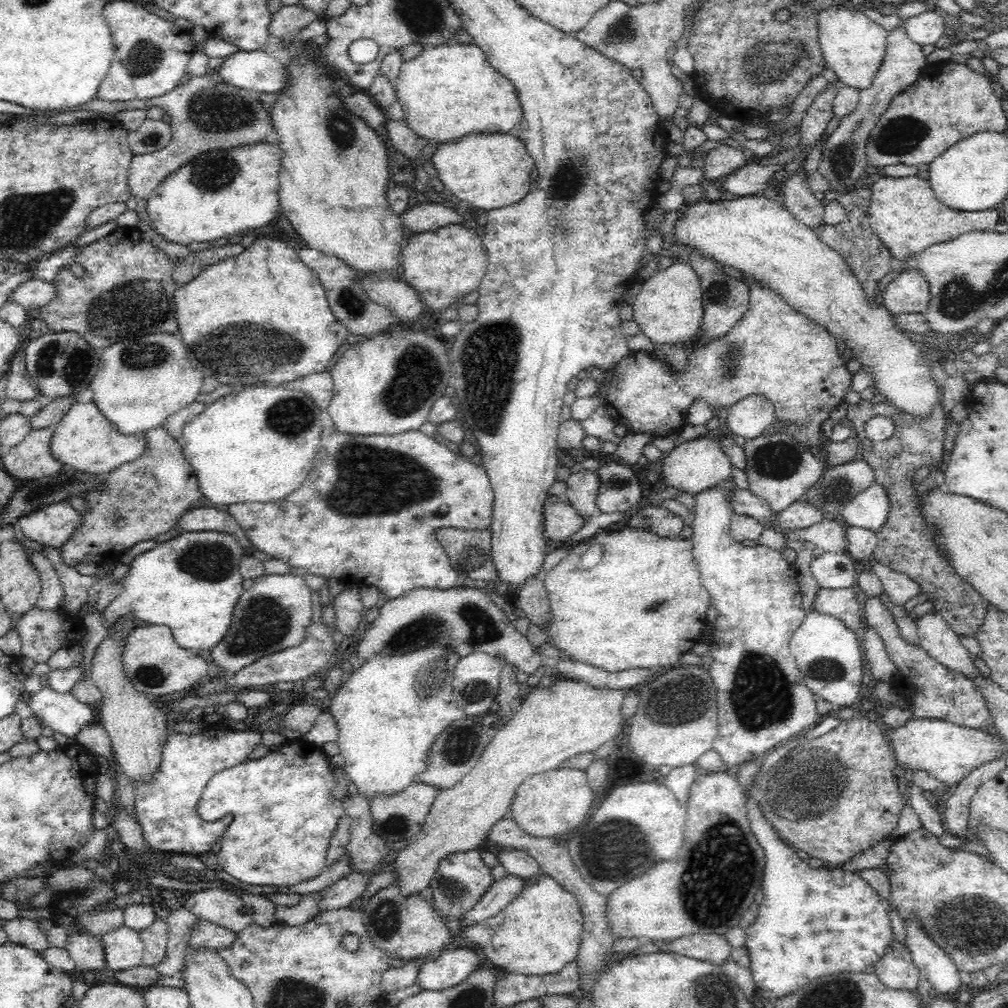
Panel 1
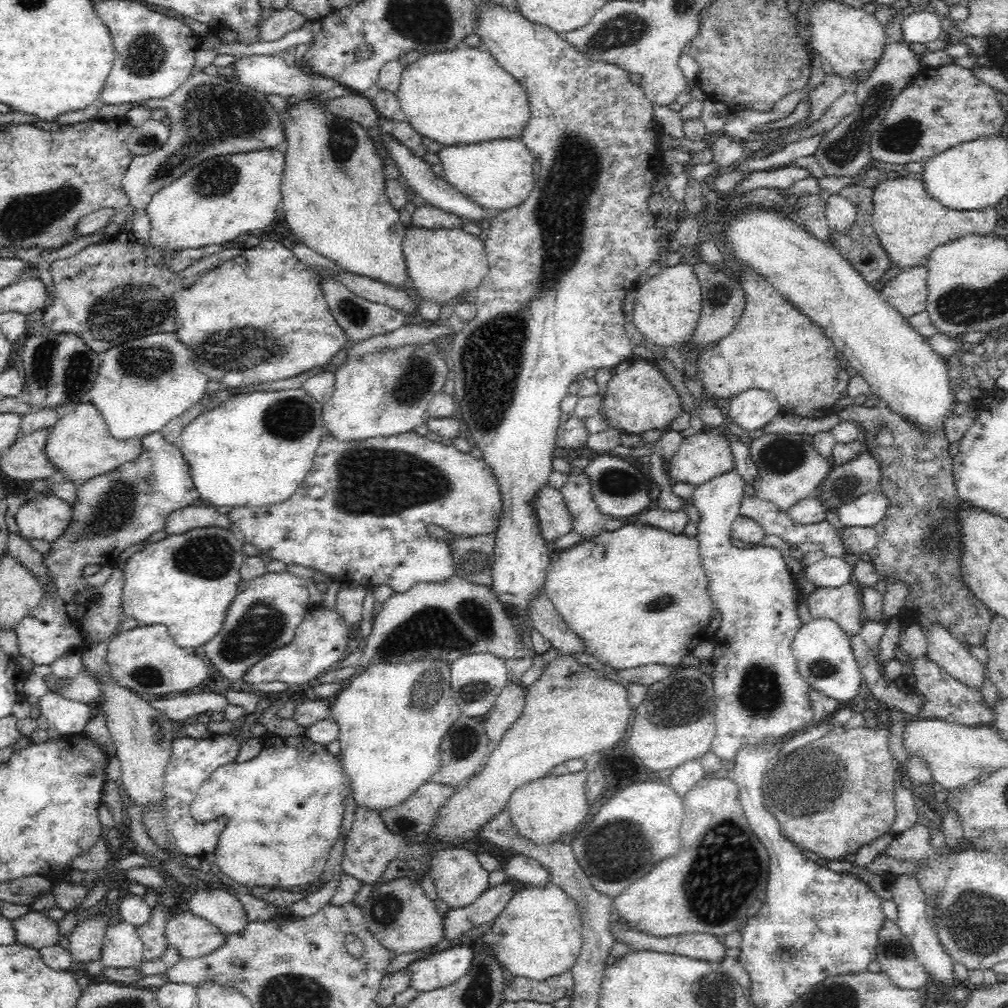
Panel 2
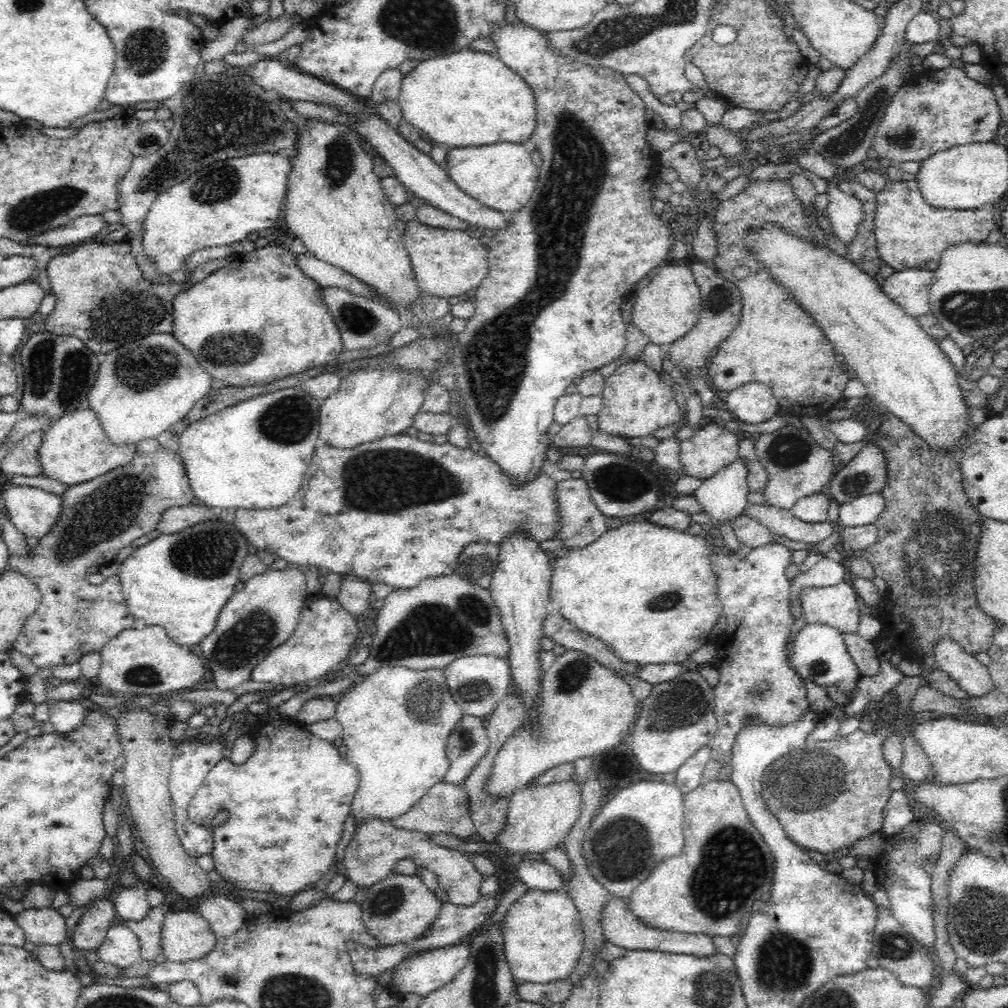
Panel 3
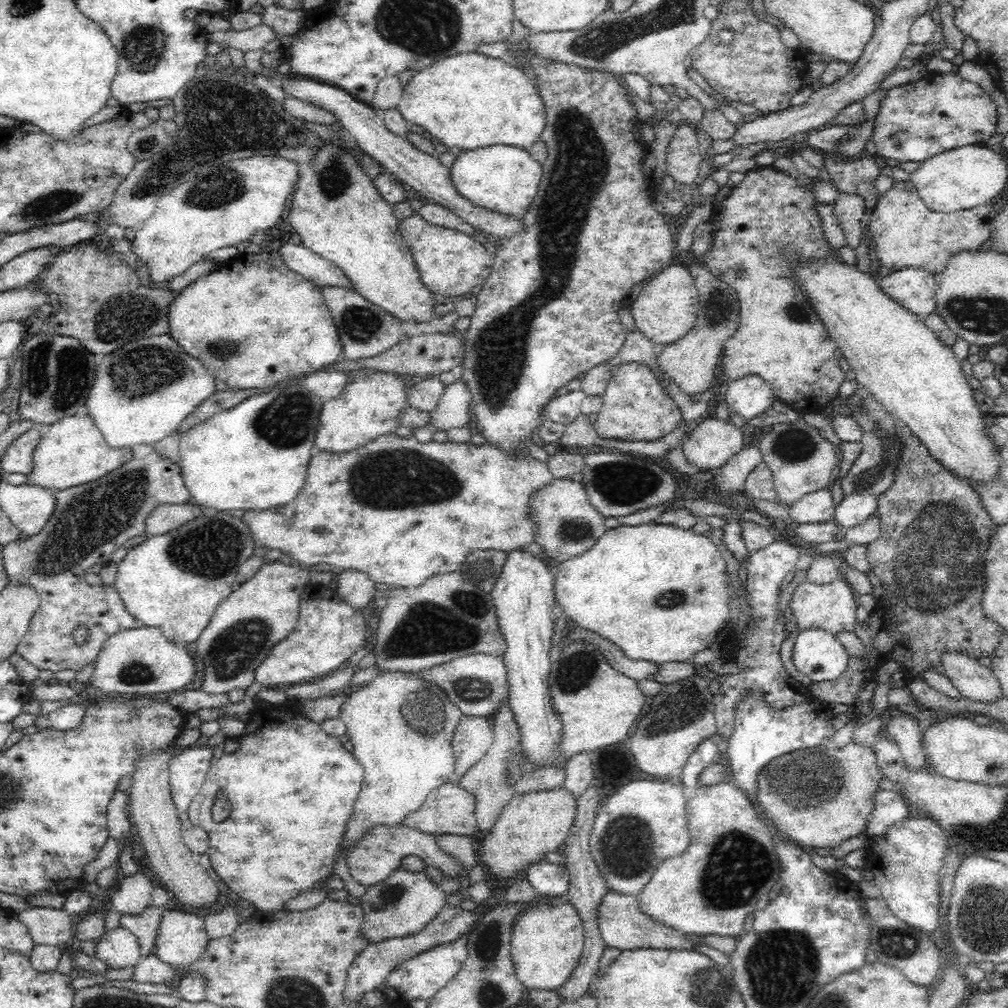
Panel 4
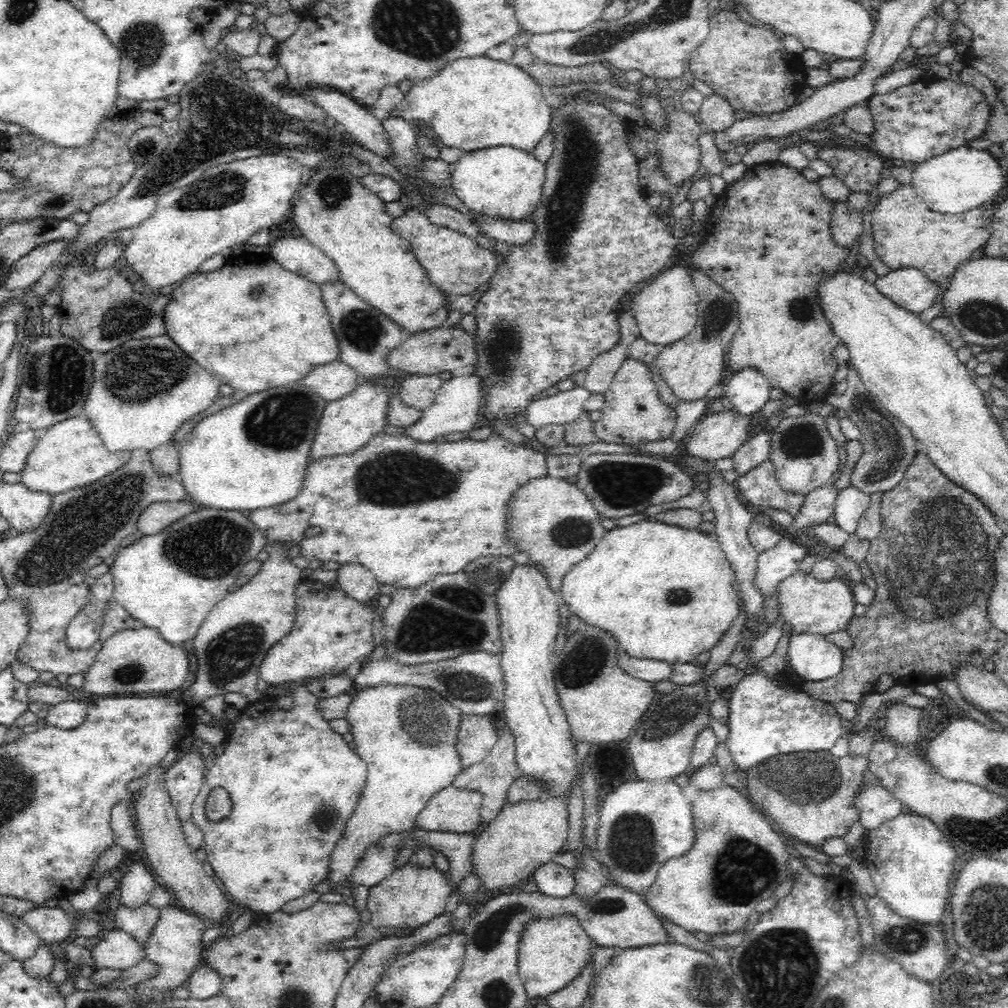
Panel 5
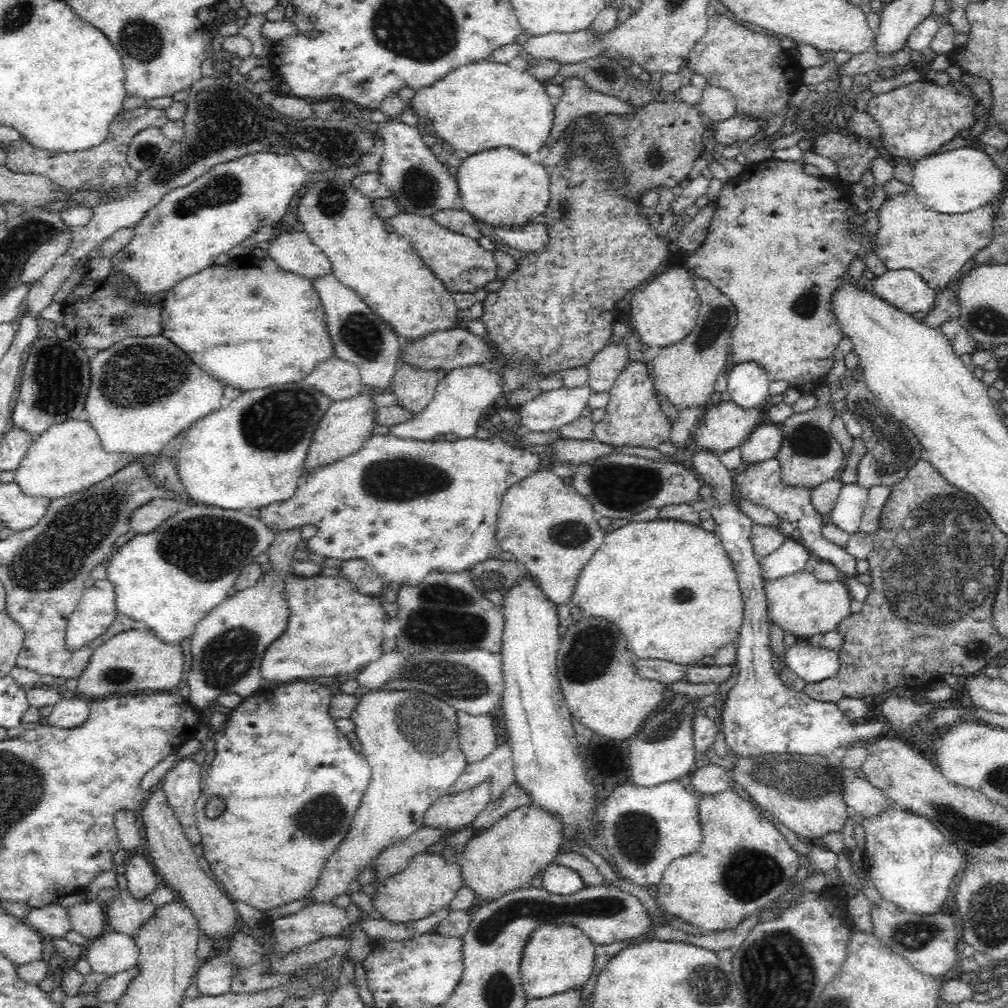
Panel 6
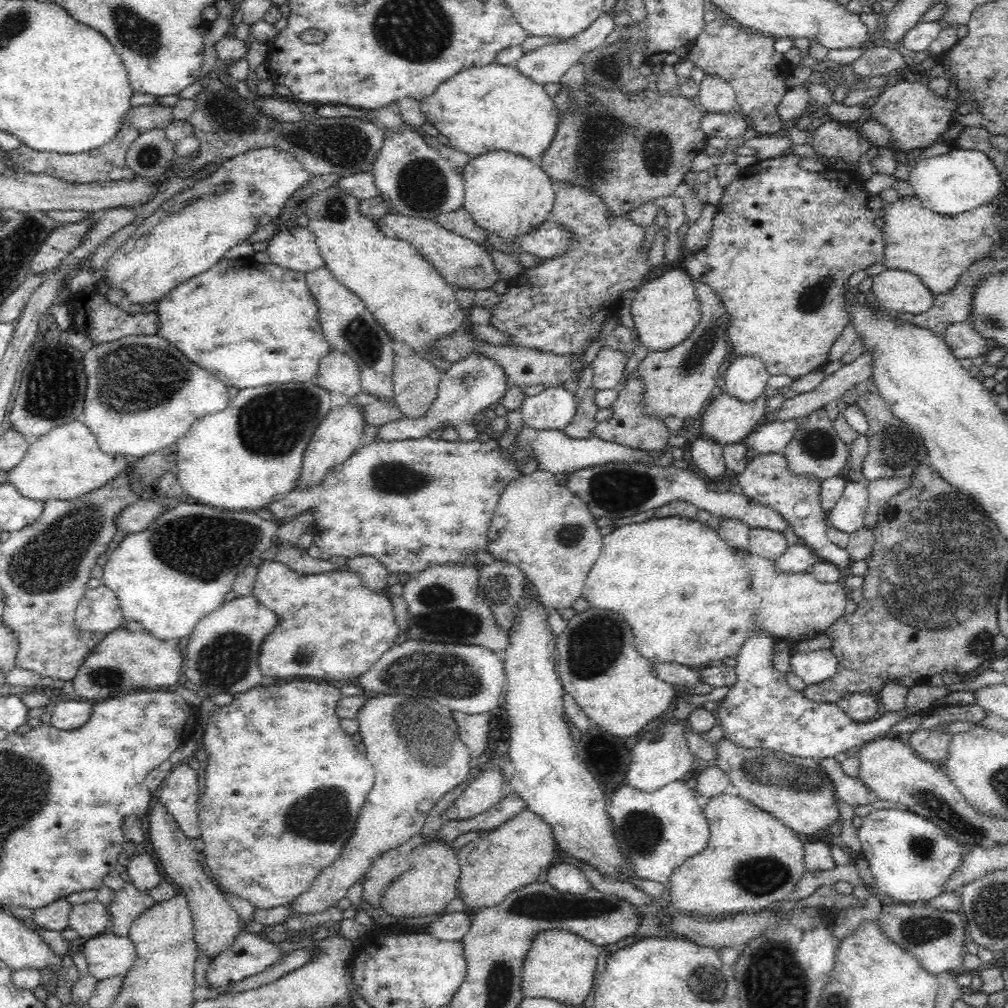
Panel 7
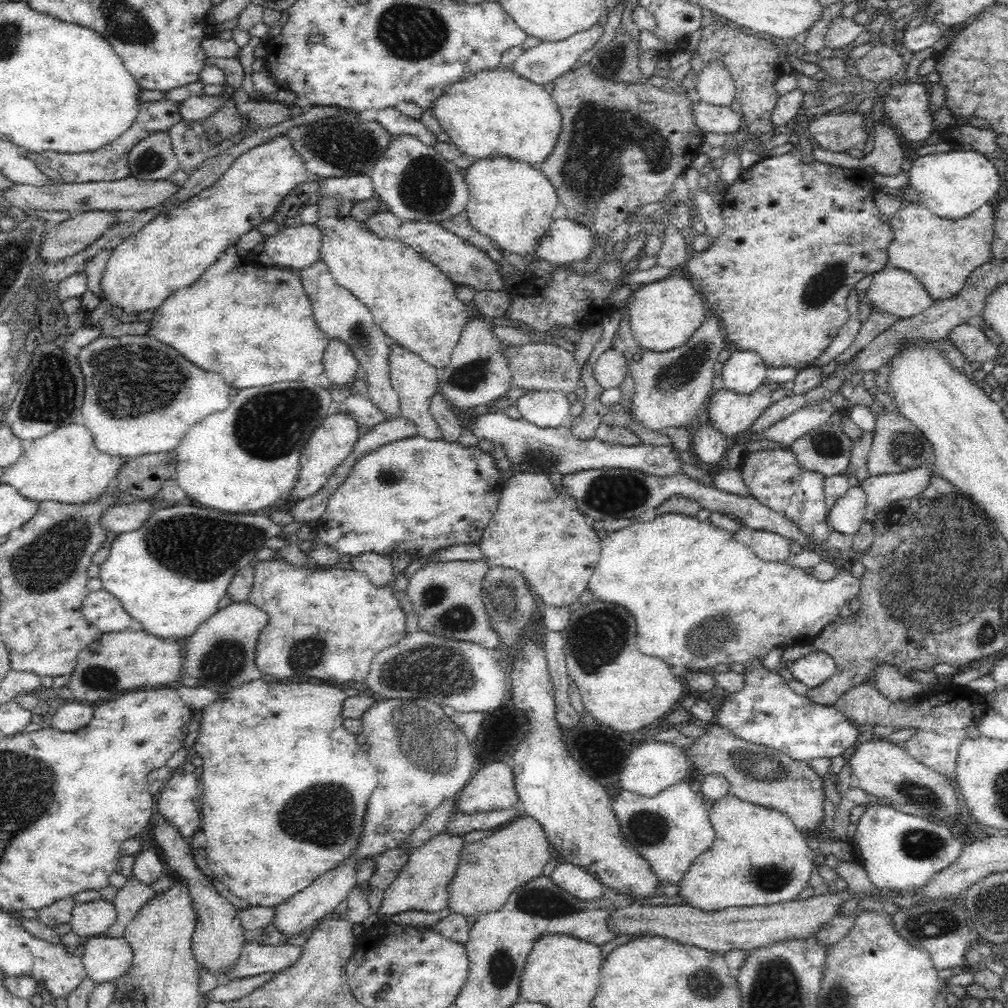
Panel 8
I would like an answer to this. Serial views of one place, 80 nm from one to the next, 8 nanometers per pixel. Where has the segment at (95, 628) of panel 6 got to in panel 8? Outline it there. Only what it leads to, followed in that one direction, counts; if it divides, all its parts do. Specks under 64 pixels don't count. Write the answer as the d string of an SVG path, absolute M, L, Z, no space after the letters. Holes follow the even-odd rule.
M104 589L89 592L81 609L86 620L102 632L120 632L130 626L130 615L121 602Z

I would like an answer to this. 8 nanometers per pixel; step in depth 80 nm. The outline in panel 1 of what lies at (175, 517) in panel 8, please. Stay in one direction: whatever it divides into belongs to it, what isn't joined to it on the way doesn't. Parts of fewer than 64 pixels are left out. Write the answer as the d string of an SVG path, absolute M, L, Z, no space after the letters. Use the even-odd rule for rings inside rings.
M214 531L180 533L131 560L120 594L101 612L101 616L110 624L118 615L130 611L148 625L169 626L178 646L189 649L193 654L201 648L210 649L230 626L234 604L243 593L239 564L245 555L242 545L232 535Z

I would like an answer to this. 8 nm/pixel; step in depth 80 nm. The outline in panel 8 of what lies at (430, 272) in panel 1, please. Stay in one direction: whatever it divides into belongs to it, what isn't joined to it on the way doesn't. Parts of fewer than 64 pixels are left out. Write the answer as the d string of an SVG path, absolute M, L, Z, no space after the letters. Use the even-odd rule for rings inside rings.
M383 208L370 213L370 216L362 222L374 234L377 234L378 238L404 243L424 259L438 266L438 269L450 279L454 286L470 286L477 291L498 292L504 290L499 266L494 264L484 251L480 251L478 247L467 243L465 239L442 228L441 224L417 220L402 221Z

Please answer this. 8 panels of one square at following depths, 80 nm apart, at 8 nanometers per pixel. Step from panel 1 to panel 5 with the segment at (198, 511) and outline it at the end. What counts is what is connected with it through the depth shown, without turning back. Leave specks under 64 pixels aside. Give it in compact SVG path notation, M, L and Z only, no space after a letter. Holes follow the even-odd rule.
M191 500L172 502L152 502L142 510L136 522L137 531L143 536L158 534L182 516L198 510Z

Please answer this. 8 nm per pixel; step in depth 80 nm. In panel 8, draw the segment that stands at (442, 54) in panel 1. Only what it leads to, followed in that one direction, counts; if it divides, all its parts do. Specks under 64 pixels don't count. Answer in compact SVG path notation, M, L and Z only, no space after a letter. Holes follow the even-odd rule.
M508 67L479 71L451 83L431 109L443 131L464 156L476 160L505 156L533 167L550 156L563 123L552 94Z

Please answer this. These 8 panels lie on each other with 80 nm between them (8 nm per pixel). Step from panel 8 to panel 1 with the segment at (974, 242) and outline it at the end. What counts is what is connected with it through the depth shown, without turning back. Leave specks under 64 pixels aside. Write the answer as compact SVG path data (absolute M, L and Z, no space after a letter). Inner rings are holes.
M917 175L899 178L883 177L870 186L870 189L868 221L871 230L878 235L890 255L902 263L909 258L916 258L930 246L950 242L961 234L972 231L994 231L996 224L1002 221L1000 208L965 213L942 204L934 196L930 183Z

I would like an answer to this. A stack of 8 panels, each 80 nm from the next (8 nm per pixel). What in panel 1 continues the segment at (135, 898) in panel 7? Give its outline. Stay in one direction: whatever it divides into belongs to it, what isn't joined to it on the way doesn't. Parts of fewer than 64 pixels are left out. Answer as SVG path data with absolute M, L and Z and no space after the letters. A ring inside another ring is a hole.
M154 918L154 922L138 931L141 941L143 942L143 957L142 965L154 966L154 964L161 960L166 952L168 925L162 918Z

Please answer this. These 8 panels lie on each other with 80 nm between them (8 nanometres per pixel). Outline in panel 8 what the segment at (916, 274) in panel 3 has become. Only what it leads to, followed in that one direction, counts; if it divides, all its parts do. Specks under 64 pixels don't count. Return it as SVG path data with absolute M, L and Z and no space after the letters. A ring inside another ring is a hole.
M890 266L874 274L866 299L867 313L878 309L881 314L899 320L921 314L932 301L925 287L911 273Z

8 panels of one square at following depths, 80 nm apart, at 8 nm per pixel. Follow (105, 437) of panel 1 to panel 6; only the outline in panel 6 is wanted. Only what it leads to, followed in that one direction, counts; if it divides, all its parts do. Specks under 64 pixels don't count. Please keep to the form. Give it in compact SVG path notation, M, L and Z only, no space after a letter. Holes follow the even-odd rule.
M67 420L53 424L46 432L34 437L32 446L14 470L14 482L21 487L25 495L47 499L62 498L88 490L110 478L130 464L132 459L133 457L126 453L105 451L97 432L88 421Z

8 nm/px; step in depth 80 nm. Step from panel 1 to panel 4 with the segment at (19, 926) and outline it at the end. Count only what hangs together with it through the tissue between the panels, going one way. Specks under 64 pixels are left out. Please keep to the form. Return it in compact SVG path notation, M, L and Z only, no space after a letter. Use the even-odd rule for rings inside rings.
M30 907L16 916L28 927L36 945L61 948L72 938L70 915L64 909Z

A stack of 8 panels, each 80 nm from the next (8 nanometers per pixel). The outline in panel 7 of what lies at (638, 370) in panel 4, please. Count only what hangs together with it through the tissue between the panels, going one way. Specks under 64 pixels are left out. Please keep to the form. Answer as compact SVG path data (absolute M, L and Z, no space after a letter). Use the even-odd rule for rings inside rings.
M638 374L630 378L630 382L624 386L624 390L620 384L619 390L620 394L611 406L612 418L597 424L595 436L606 440L606 442L615 442L640 450L662 450L662 448L666 448L669 434L664 422L662 419L646 417L645 410L642 410L645 386L643 386L642 379L638 378Z

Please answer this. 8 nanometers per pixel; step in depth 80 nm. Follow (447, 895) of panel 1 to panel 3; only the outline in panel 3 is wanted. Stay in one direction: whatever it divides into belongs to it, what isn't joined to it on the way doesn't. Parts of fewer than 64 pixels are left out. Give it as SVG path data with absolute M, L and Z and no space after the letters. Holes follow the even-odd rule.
M370 819L358 825L344 855L348 877L359 887L369 887L387 878L400 860L411 858L418 867L427 868L438 877L438 884L456 906L472 906L479 902L478 889L482 878L460 851L434 843L430 835L395 828L390 821Z

